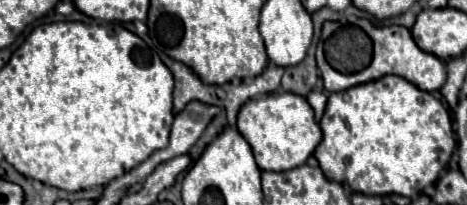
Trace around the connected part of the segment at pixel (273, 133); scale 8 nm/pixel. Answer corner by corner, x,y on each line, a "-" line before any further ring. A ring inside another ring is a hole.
287,91
247,101
239,111
237,129
249,141
255,161
263,171
279,173
301,167
321,141
321,129
307,99

